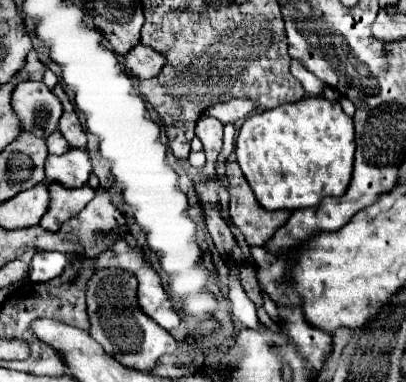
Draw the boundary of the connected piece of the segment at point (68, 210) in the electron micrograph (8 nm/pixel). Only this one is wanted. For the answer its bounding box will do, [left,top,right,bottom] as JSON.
[39,183,93,231]

